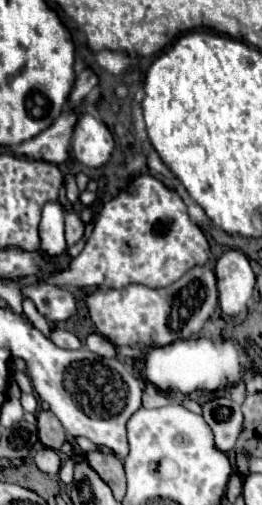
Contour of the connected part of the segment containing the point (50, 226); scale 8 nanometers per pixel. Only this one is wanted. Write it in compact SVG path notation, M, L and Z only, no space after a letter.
M47 203L43 207L43 217L39 223L39 251L45 251L49 257L59 257L65 251L65 235L63 235L63 207L55 203Z

